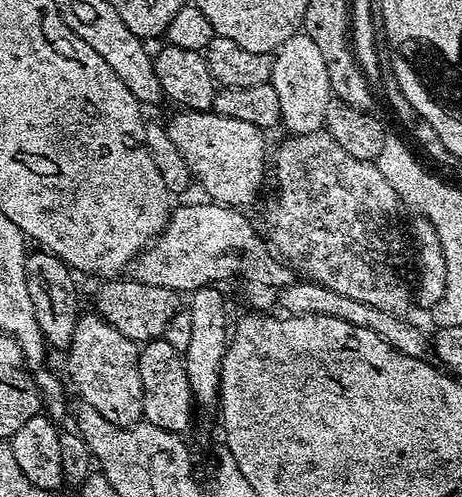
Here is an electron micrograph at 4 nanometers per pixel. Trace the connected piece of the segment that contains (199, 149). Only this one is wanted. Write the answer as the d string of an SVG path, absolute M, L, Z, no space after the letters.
M180 109L171 119L166 119L165 125L169 132L169 140L177 144L177 152L185 156L185 164L189 164L191 177L204 190L206 197L212 202L223 206L247 208L247 205L259 194L263 186L263 161L268 161L269 150L264 131L249 124L246 120L233 120L229 116L221 116L206 110Z

